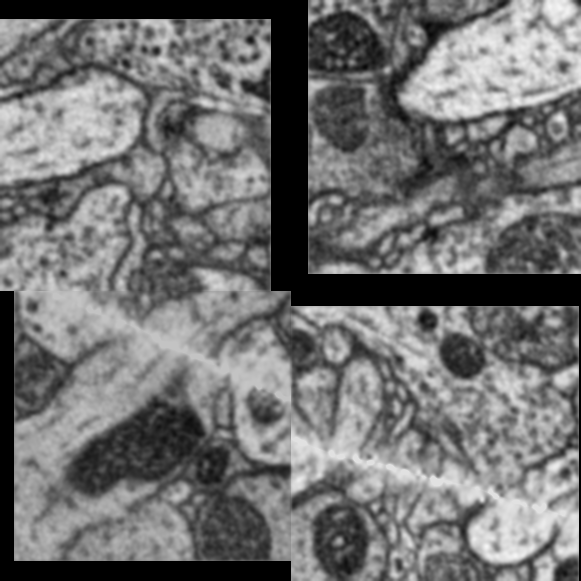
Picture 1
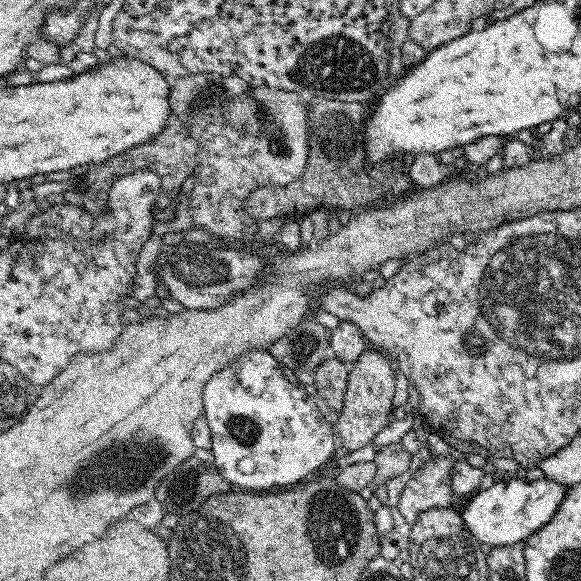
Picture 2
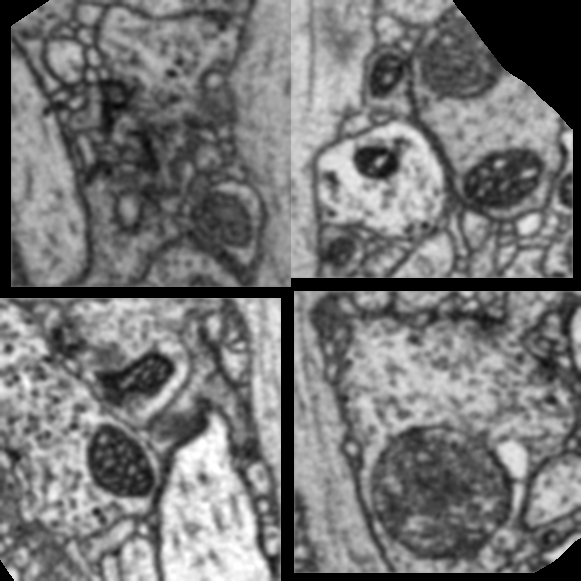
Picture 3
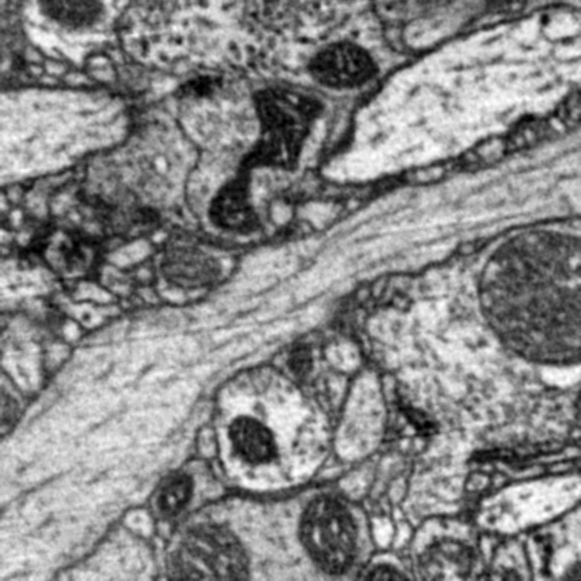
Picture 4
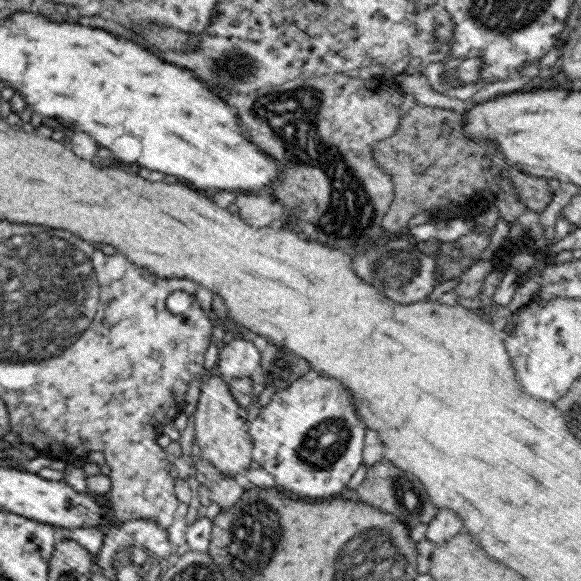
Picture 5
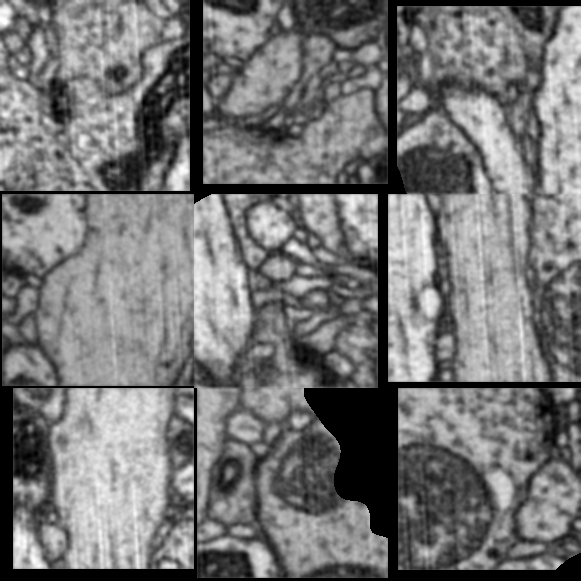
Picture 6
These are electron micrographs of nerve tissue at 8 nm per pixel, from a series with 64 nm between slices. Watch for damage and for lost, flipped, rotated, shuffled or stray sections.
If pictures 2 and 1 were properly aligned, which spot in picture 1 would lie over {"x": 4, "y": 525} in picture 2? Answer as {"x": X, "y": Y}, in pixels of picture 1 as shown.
{"x": 27, "y": 508}

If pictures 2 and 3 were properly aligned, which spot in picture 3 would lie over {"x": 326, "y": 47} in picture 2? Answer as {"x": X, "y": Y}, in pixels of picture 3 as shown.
{"x": 96, "y": 463}

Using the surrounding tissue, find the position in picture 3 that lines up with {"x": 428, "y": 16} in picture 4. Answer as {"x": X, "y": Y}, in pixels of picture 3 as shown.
{"x": 127, "y": 565}

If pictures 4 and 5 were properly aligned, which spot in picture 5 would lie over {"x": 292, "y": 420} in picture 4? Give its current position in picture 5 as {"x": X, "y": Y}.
{"x": 288, "y": 420}

